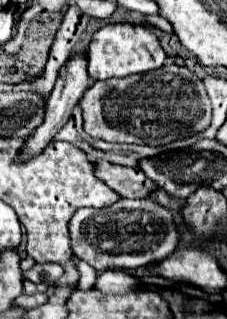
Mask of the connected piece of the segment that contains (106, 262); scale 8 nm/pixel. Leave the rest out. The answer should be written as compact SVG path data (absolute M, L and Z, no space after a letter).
M119 199L115 205L103 207L103 209L83 207L73 215L73 219L69 223L69 231L71 231L71 247L73 247L75 257L87 261L97 271L137 269L137 267L145 267L149 263L161 261L177 249L177 243L181 239L181 231L177 227L177 223L173 221L171 213L163 205L159 205L151 199Z

